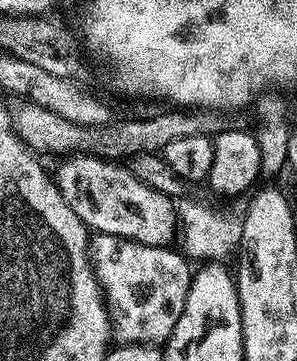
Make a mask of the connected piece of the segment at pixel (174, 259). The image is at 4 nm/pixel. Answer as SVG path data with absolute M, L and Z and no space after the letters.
M95 234L90 241L90 258L92 266L96 272L96 278L99 279L101 288L106 296L107 302L110 304L111 310L116 311L120 316L115 316L114 327L120 335L124 338L125 342L131 343L151 343L153 345L163 344L174 333L174 325L178 325L178 317L182 317L182 309L186 305L186 297L188 296L188 290L192 284L192 276L194 274L193 268L190 266L189 260L185 258L179 250L171 251L172 247L165 245L163 247L151 247L145 243L136 243L133 239L120 239L117 235L102 235Z

